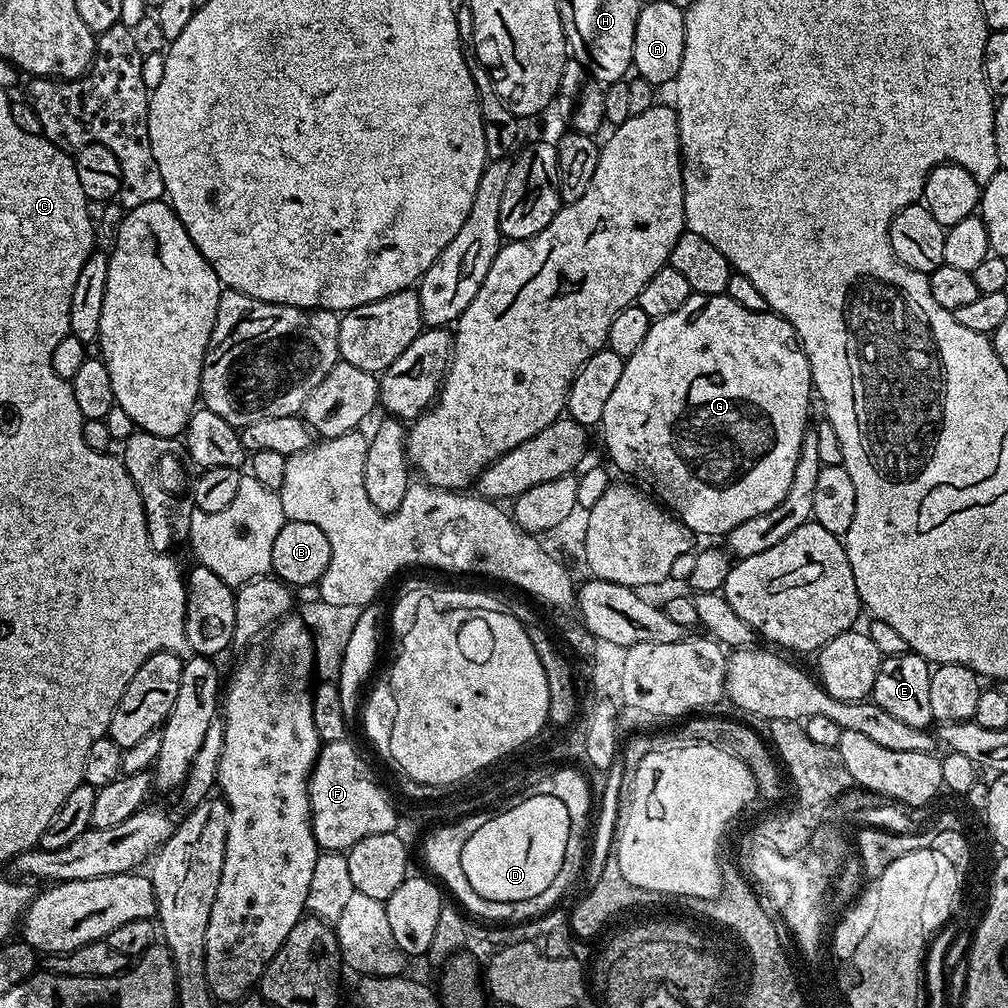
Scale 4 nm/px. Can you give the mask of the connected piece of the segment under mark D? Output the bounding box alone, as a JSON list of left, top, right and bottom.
[462,800,569,904]

